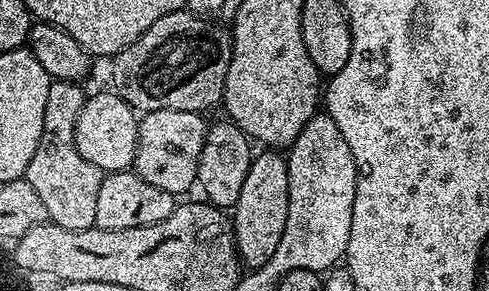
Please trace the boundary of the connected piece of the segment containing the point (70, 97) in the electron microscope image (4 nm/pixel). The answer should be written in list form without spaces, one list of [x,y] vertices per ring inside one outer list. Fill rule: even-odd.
[[[53,80],[47,90],[47,110],[43,110],[43,134],[31,162],[27,166],[23,177],[39,194],[45,207],[46,217],[52,223],[63,226],[67,230],[87,230],[95,225],[95,209],[99,202],[99,186],[103,182],[106,173],[99,170],[99,166],[91,166],[83,154],[73,145],[75,142],[75,122],[77,115],[83,110],[87,99],[87,92],[81,89],[80,83],[71,80]]]

